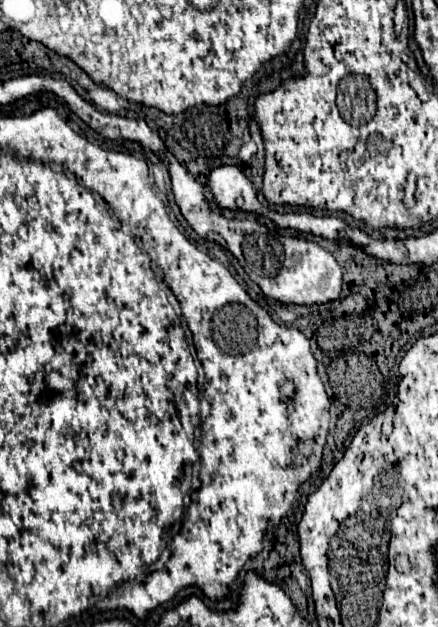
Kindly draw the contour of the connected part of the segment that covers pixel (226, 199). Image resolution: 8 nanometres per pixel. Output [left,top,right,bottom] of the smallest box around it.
[210,166,264,214]

